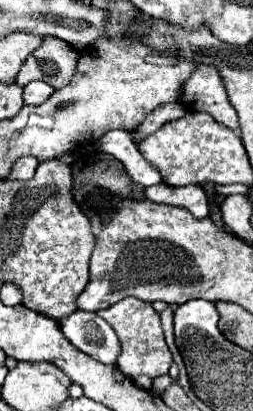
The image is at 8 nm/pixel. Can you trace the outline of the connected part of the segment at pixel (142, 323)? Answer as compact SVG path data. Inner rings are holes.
M129 296L105 310L99 310L97 314L113 326L113 330L117 332L117 336L121 340L121 354L117 358L117 368L123 374L127 374L129 378L137 378L139 374L157 378L157 376L165 376L169 372L169 366L173 364L173 356L171 356L165 336L163 336L159 312L153 310L151 302Z

